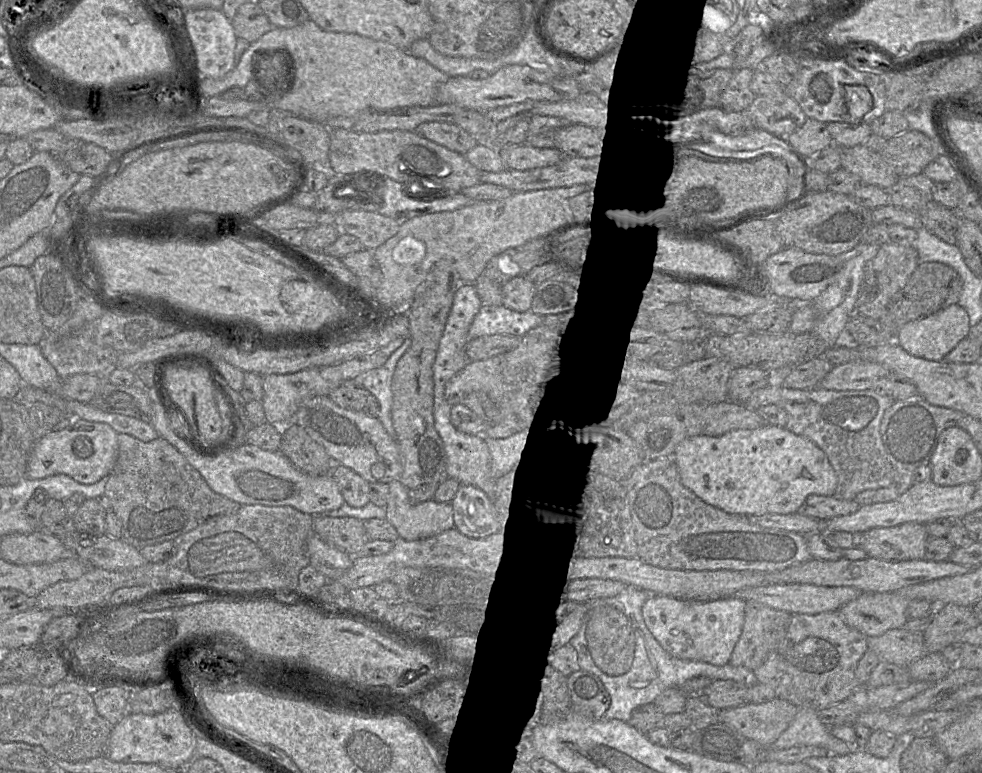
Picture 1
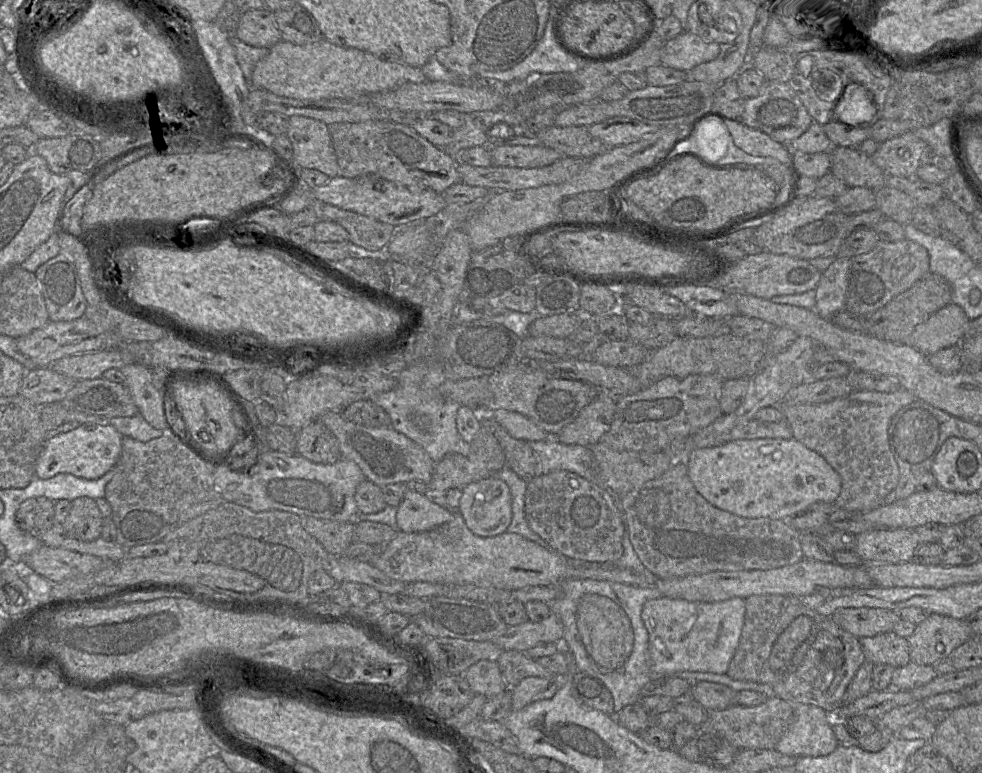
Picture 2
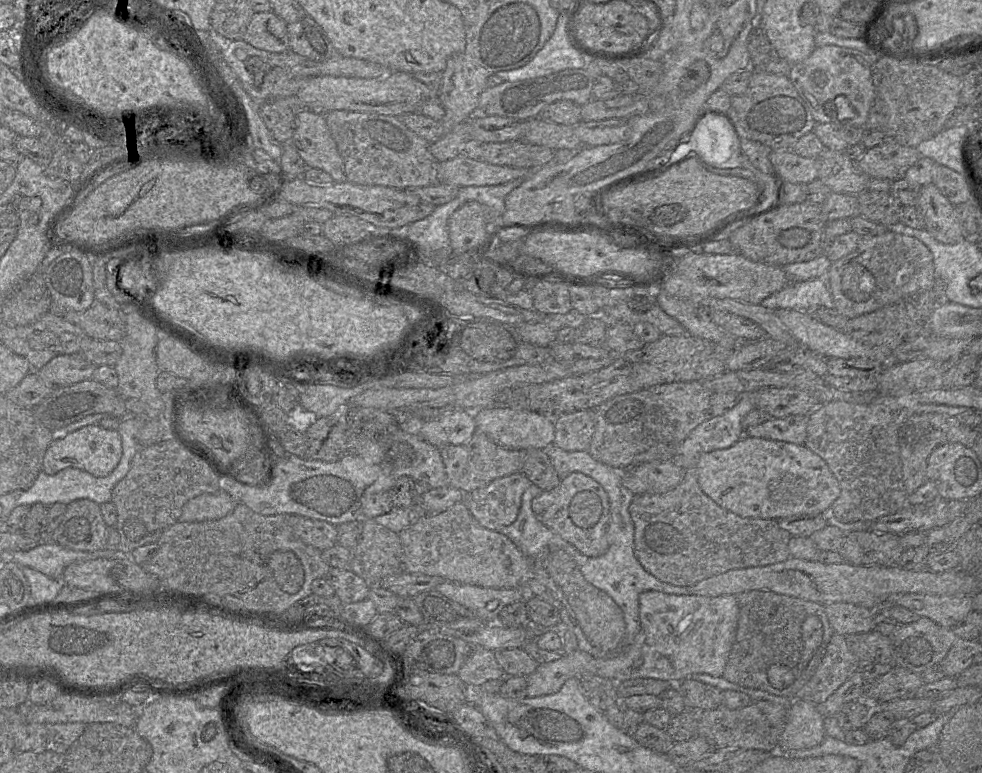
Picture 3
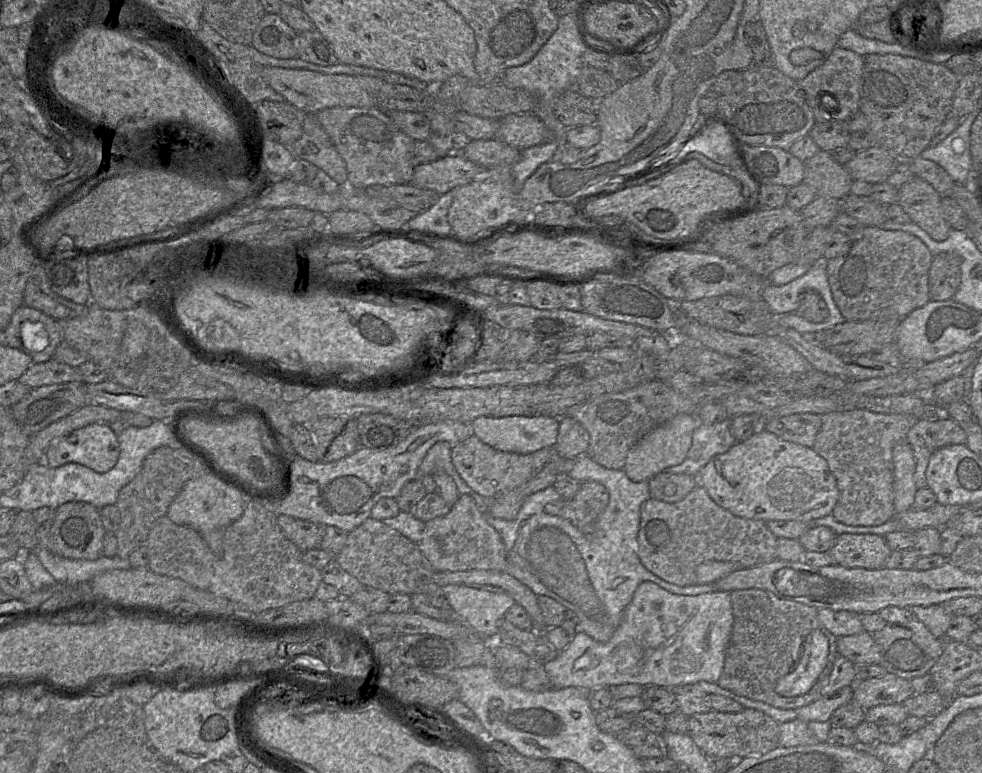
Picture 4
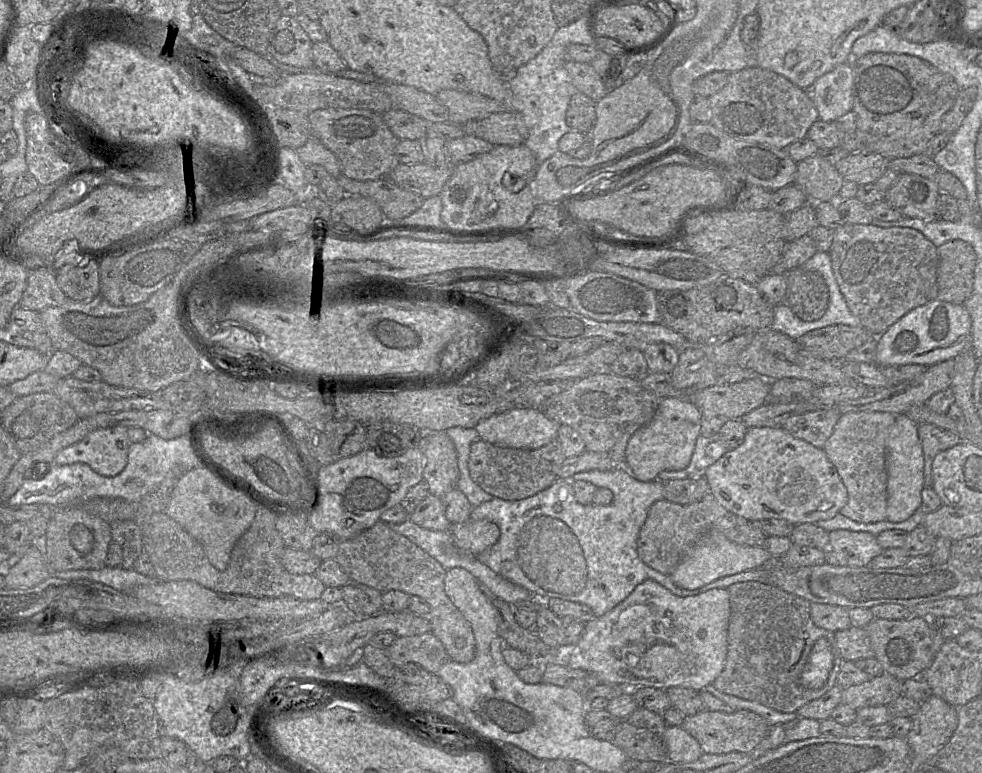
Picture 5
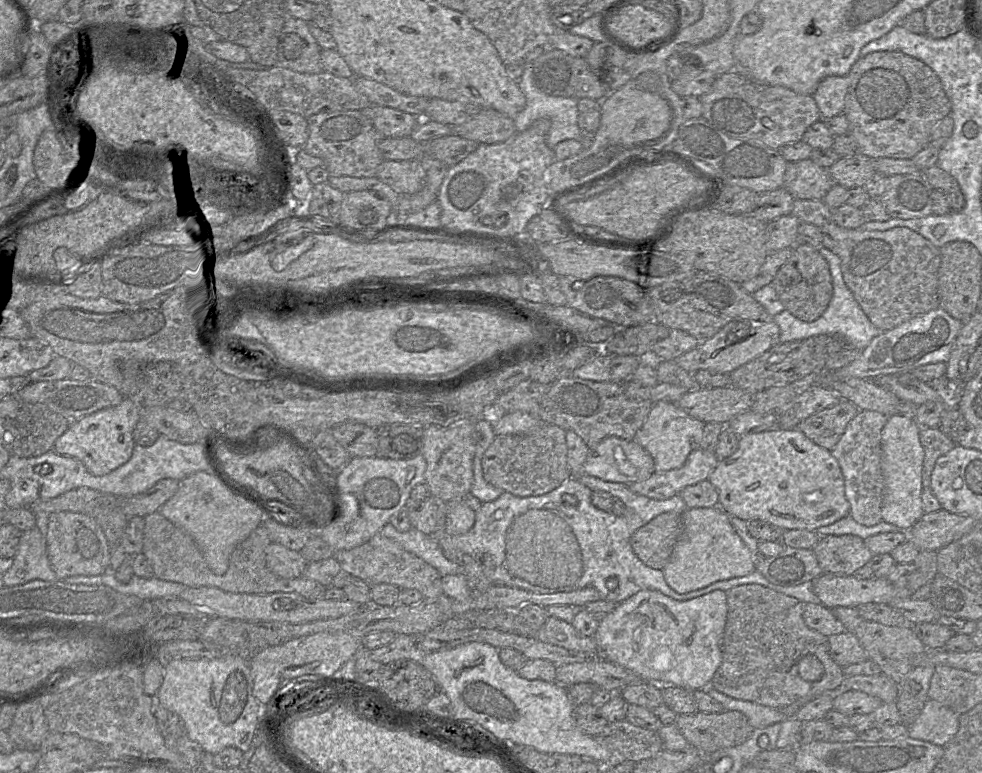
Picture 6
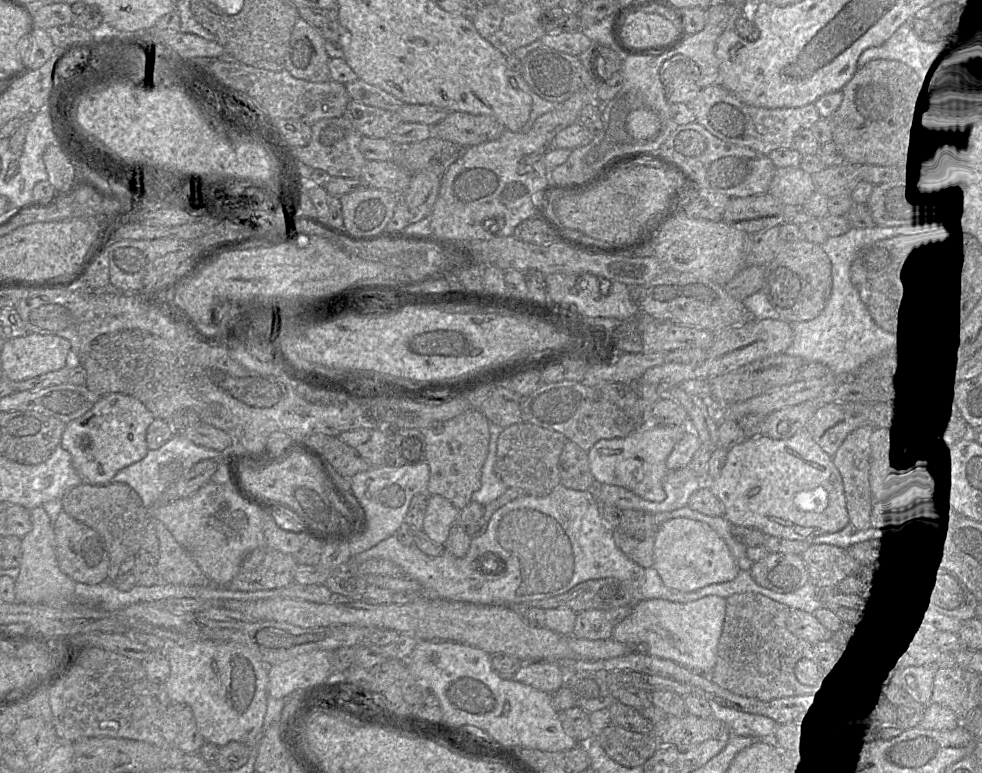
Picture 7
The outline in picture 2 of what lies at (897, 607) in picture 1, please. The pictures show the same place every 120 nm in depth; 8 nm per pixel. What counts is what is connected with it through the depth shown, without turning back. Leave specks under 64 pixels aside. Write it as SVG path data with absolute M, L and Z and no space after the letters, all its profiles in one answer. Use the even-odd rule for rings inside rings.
M869 607L841 608L833 613L831 617L843 630L857 638L872 637L880 633L892 631L895 623L900 619L898 611Z

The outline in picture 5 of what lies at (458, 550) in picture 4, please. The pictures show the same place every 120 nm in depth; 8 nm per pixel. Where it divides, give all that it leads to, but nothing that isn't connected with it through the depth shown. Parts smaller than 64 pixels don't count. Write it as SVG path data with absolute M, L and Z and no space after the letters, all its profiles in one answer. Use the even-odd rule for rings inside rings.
M470 518L462 523L451 524L448 532L455 546L473 557L493 546L500 537L500 529L495 523Z

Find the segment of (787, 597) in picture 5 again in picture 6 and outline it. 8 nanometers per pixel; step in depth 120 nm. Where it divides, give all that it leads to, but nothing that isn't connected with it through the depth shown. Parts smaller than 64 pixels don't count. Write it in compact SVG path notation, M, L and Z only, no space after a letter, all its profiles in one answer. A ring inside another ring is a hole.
M745 584L727 591L727 621L722 639L722 663L711 686L732 698L776 709L796 707L823 693L843 688L843 668L831 657L828 637L809 628L803 618L804 603L759 584Z

